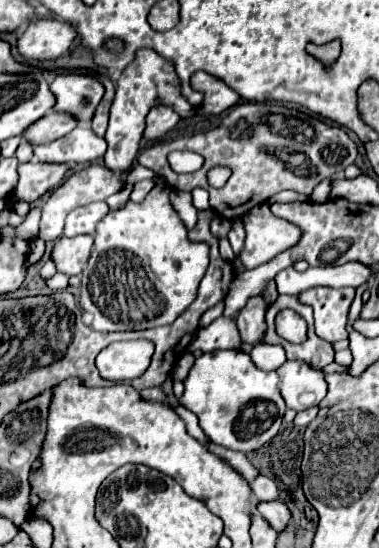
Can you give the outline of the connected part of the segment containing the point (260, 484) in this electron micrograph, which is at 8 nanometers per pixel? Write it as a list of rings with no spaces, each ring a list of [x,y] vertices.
[[[257,474],[251,482],[251,494],[261,502],[261,500],[277,500],[277,486],[271,478],[263,476],[263,474]]]

